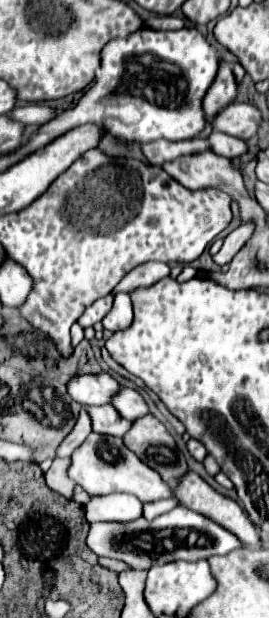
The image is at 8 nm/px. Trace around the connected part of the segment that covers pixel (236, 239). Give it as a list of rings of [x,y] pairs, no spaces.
[[[252,224],[238,226],[234,232],[230,232],[230,234],[226,236],[224,244],[222,244],[222,250],[214,256],[214,262],[220,264],[220,266],[228,264],[228,262],[234,258],[234,254],[242,248],[242,242],[246,242],[248,234],[252,234]]]

